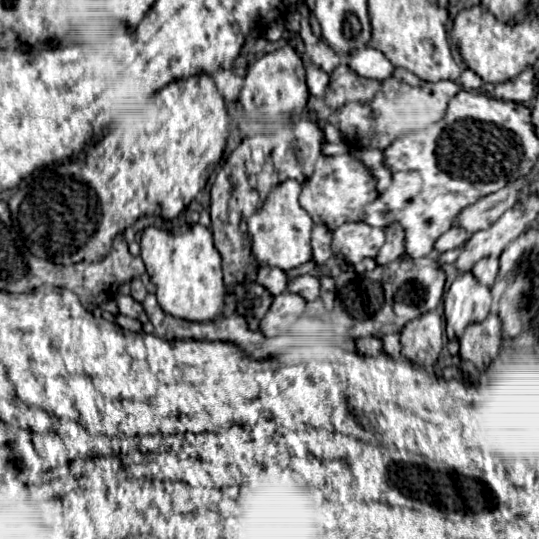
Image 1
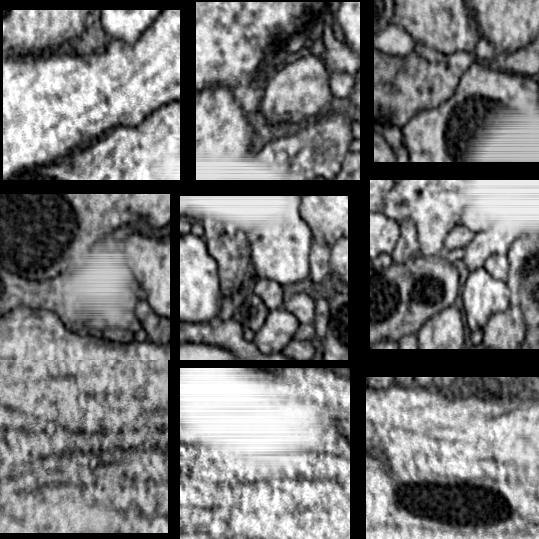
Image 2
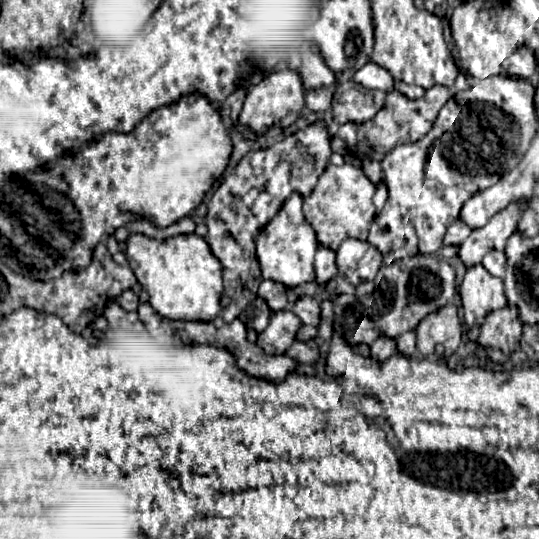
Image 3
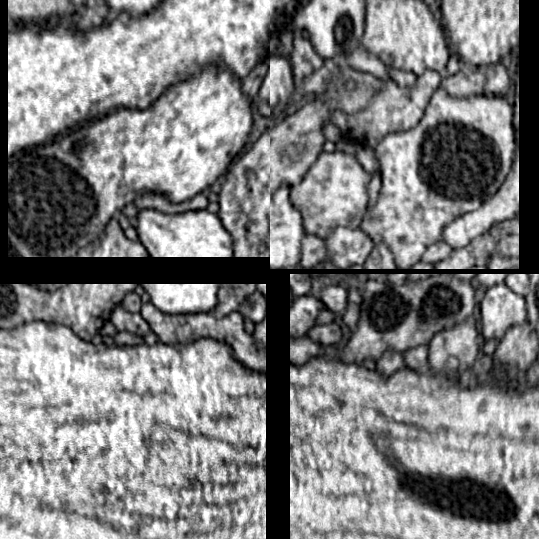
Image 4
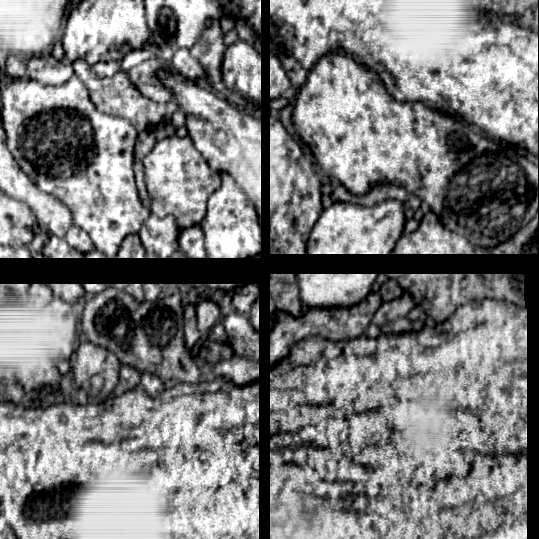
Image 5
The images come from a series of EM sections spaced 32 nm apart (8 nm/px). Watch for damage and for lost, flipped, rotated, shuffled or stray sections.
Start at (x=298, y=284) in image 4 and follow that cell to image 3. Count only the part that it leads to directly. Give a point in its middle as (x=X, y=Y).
(x=274, y=292)

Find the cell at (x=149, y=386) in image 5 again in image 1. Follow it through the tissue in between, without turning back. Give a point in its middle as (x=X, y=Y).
(x=364, y=346)

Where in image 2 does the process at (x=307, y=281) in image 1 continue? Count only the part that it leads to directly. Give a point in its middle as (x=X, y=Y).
(x=302, y=305)

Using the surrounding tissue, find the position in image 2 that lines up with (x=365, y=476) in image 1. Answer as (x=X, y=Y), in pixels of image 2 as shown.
(x=372, y=501)

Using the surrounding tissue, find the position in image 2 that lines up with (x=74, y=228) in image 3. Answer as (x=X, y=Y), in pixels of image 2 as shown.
(x=71, y=227)

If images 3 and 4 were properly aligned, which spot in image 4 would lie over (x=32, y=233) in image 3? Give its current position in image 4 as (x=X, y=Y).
(x=46, y=210)

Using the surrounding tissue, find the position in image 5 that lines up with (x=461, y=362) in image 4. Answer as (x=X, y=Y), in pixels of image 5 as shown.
(x=88, y=379)

